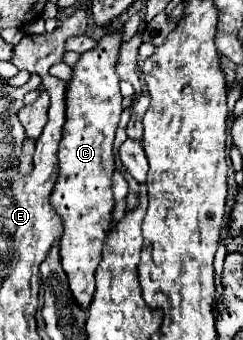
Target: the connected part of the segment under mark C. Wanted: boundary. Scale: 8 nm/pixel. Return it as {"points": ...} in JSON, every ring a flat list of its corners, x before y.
{"points":[[123,29,103,35,97,41,97,47,91,51,81,53,79,61,73,65,71,79,67,81,67,113,63,125,63,139,59,143,59,175,55,187,51,191,51,207,63,221,63,235,61,235,61,263,67,273,73,297,79,305,87,307,95,293,95,271,101,263,103,245,107,233,111,229,111,211,113,211,113,193,111,193,111,173,116,170,113,163,113,139,115,129,121,115,121,93,119,93,119,75,115,71,119,63,119,49,123,43]]}

